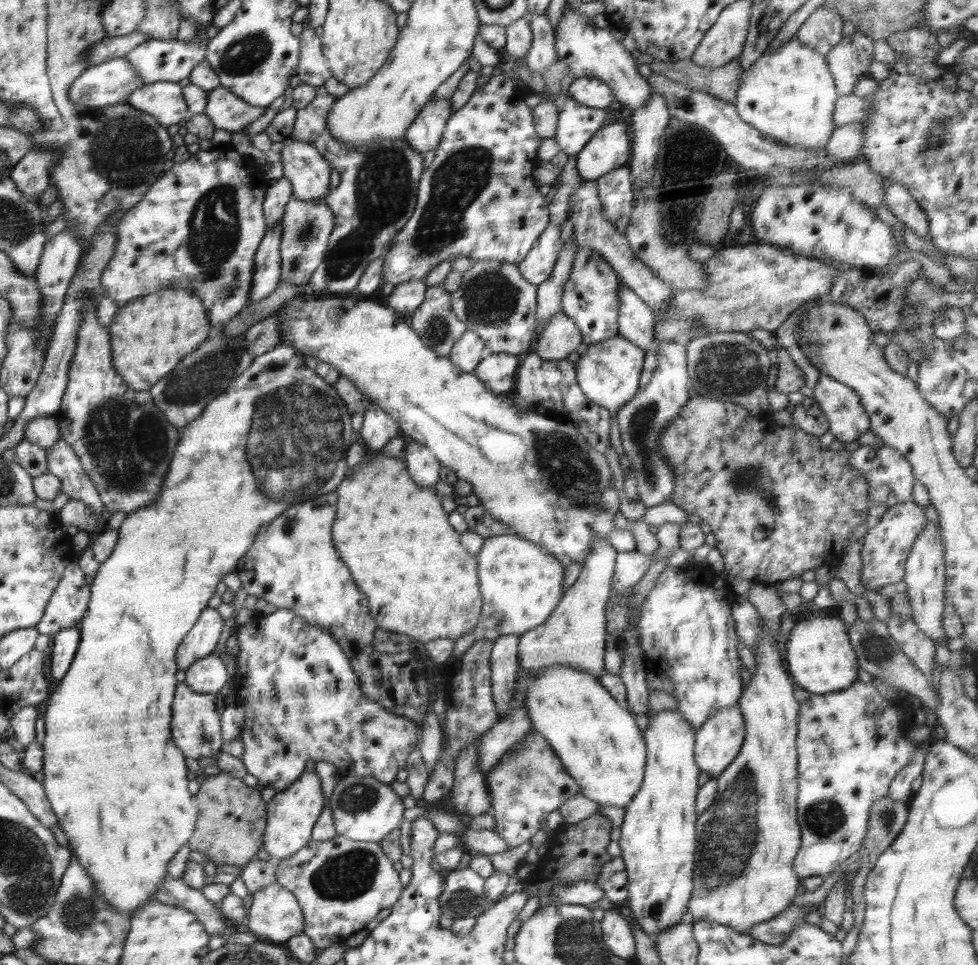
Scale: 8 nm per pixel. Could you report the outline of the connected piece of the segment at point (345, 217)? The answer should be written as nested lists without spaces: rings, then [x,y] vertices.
[[[316,87],[316,98],[296,112],[290,137],[312,144],[330,166],[344,166],[340,184],[324,198],[334,214],[334,230],[322,263],[305,287],[313,292],[343,296],[357,287],[370,261],[384,256],[392,247],[395,234],[404,228],[415,209],[419,180],[425,168],[424,154],[410,147],[406,138],[374,138],[350,149],[350,143],[332,137],[332,133],[328,133],[328,112],[336,100],[338,97],[329,94],[326,87]]]

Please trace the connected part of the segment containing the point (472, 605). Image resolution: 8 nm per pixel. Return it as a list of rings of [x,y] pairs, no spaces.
[[[380,453],[372,460],[347,468],[346,480],[335,490],[338,512],[332,524],[332,542],[350,568],[352,579],[368,597],[368,612],[378,628],[407,634],[413,641],[424,644],[444,637],[456,641],[464,634],[475,633],[484,605],[476,556],[462,546],[461,535],[449,524],[448,513],[433,488],[416,484],[401,456],[388,458]]]

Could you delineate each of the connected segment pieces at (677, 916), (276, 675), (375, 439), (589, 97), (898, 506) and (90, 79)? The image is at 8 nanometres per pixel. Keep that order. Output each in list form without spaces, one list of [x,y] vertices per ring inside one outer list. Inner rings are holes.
[[[662,710],[656,714],[647,712],[648,725],[643,732],[646,745],[646,764],[642,784],[632,798],[632,802],[624,808],[621,837],[618,844],[621,857],[624,859],[628,876],[627,906],[631,916],[640,929],[655,941],[658,934],[680,920],[687,913],[687,905],[693,890],[694,851],[696,851],[696,811],[695,802],[698,794],[698,778],[700,767],[694,763],[694,746],[696,729],[686,717],[678,711]]]
[[[277,608],[274,614],[264,615],[264,618],[252,618],[250,622],[242,625],[235,635],[240,642],[240,653],[236,657],[239,664],[232,690],[238,694],[240,704],[244,708],[244,727],[242,727],[239,736],[244,743],[244,752],[241,759],[247,773],[252,774],[254,778],[258,778],[259,787],[274,788],[277,792],[282,792],[294,780],[298,780],[302,776],[302,772],[306,771],[306,764],[310,760],[315,763],[320,762],[320,760],[330,762],[337,768],[341,777],[373,776],[376,780],[389,785],[396,781],[396,774],[400,769],[405,768],[408,755],[413,750],[418,750],[421,728],[416,726],[414,722],[410,722],[408,718],[402,718],[402,716],[396,716],[394,712],[388,712],[386,708],[382,708],[380,704],[364,695],[364,692],[360,690],[357,674],[351,670],[350,664],[347,662],[348,658],[346,658],[338,641],[334,640],[333,636],[318,627],[309,625],[301,616],[296,615],[289,608]]]
[[[376,402],[364,410],[364,424],[359,440],[367,449],[381,451],[391,438],[402,436],[398,422]]]
[[[578,77],[572,81],[568,89],[568,97],[574,98],[578,104],[602,109],[616,99],[612,88],[603,80],[594,77]]]
[[[913,500],[896,503],[886,510],[881,521],[870,530],[868,535],[866,534],[861,550],[862,569],[860,580],[867,590],[880,592],[881,588],[887,584],[904,580],[905,562],[925,522],[924,510]]]
[[[124,57],[114,58],[88,68],[69,89],[72,102],[84,110],[116,106],[138,90],[140,73]]]

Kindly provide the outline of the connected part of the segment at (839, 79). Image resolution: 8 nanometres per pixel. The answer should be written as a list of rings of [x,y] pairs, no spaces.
[[[855,32],[842,39],[824,58],[840,96],[854,92],[858,77],[871,77],[870,64],[873,63],[874,44],[874,41],[862,32]]]

